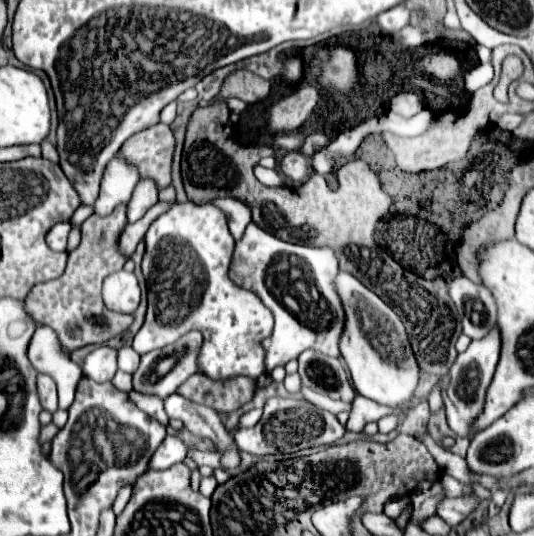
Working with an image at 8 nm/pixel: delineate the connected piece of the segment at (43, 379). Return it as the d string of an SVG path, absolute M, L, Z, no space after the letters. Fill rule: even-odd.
M38 374L38 396L42 402L42 410L48 410L50 414L54 414L58 410L58 394L56 394L56 384L50 376L46 374Z

